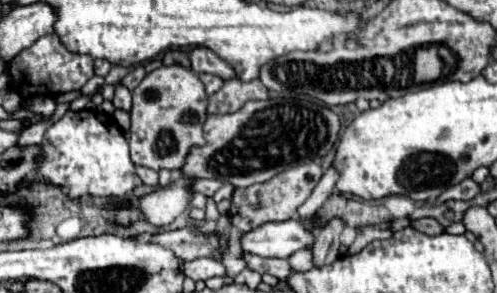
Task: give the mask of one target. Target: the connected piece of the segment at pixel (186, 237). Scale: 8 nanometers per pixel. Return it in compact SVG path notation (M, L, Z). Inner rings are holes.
M189 228L173 230L173 232L159 232L151 236L151 242L159 242L161 246L167 246L173 250L173 254L181 260L195 260L201 256L221 258L219 254L219 242L215 236L205 236L201 232L193 232Z

